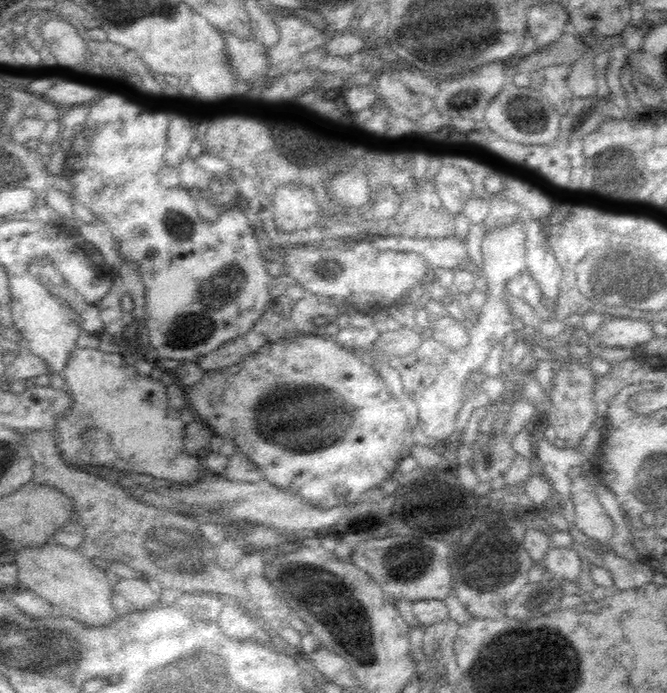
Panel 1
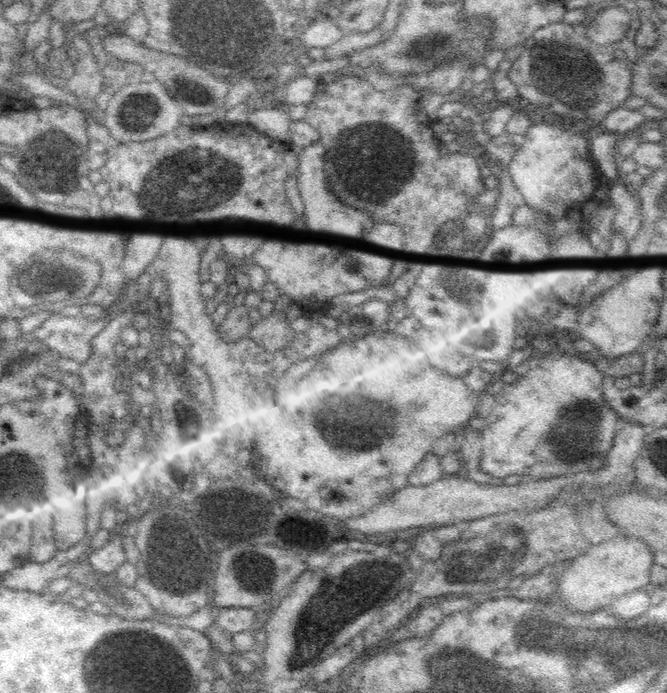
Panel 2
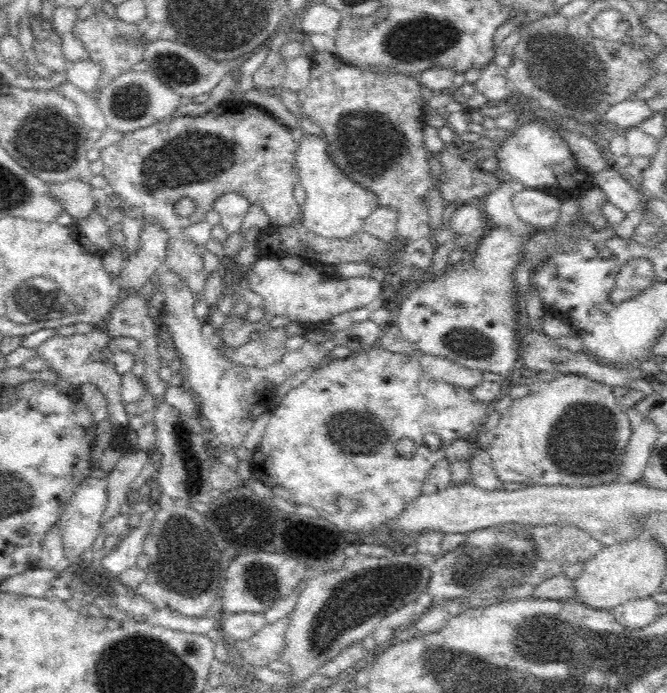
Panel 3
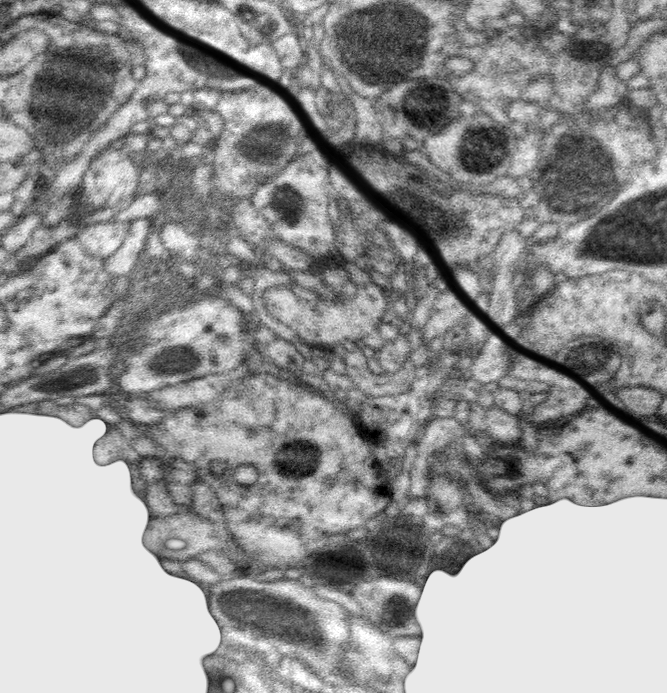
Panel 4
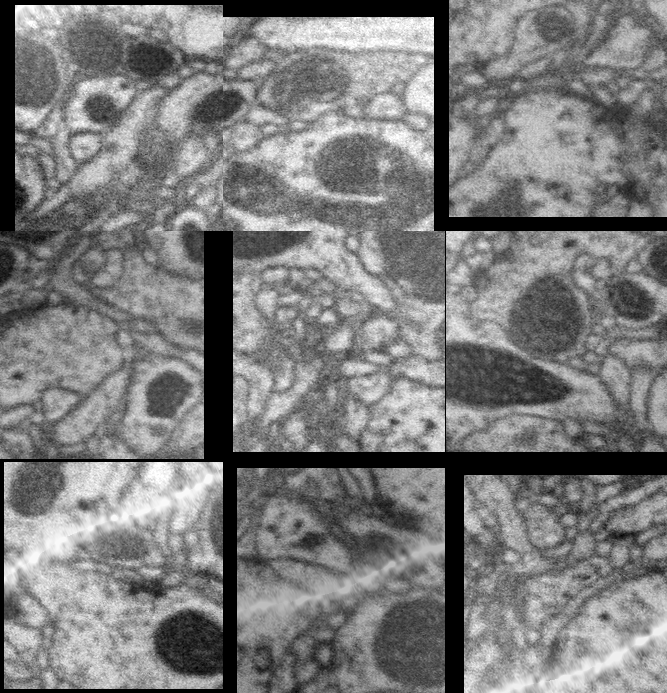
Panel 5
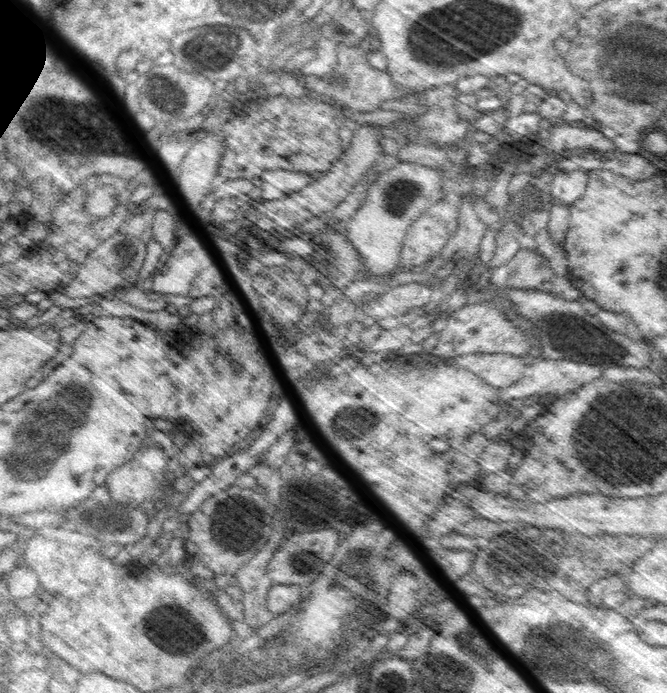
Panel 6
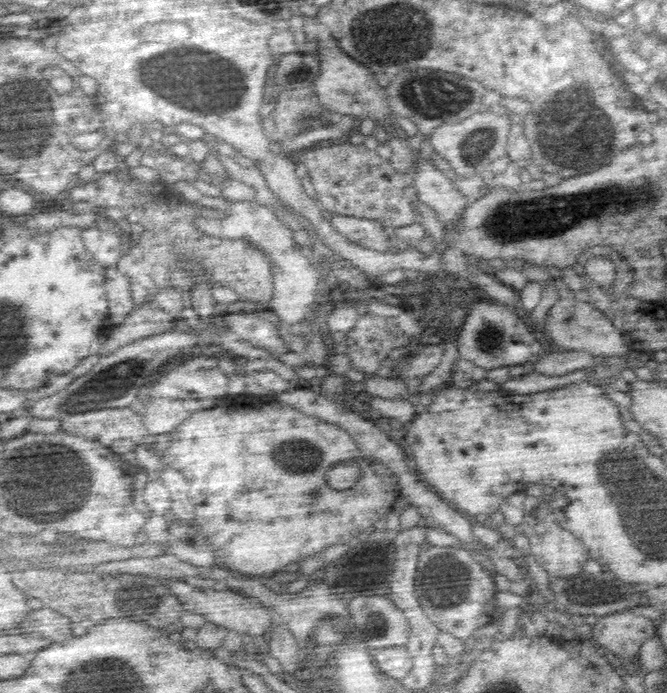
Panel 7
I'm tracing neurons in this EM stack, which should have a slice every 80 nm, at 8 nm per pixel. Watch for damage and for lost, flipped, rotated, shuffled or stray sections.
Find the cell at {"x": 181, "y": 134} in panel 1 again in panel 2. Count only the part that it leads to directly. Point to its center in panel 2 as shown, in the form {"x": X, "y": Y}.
{"x": 508, "y": 197}

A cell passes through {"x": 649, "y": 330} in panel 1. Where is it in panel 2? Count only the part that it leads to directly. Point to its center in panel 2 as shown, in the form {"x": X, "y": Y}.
{"x": 72, "y": 337}

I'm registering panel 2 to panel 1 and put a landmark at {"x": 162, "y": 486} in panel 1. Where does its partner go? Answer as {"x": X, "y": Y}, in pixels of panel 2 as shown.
{"x": 500, "y": 487}

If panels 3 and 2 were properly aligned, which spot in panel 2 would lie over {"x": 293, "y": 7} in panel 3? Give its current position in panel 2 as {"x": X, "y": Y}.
{"x": 299, "y": 22}

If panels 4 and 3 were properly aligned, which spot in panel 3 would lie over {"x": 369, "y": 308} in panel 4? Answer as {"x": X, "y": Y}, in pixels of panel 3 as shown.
{"x": 270, "y": 282}

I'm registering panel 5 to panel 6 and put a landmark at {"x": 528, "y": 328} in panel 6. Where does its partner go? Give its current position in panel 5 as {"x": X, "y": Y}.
{"x": 337, "y": 540}

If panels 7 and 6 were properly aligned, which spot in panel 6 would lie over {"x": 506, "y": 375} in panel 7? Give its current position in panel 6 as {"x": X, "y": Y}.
{"x": 186, "y": 307}

